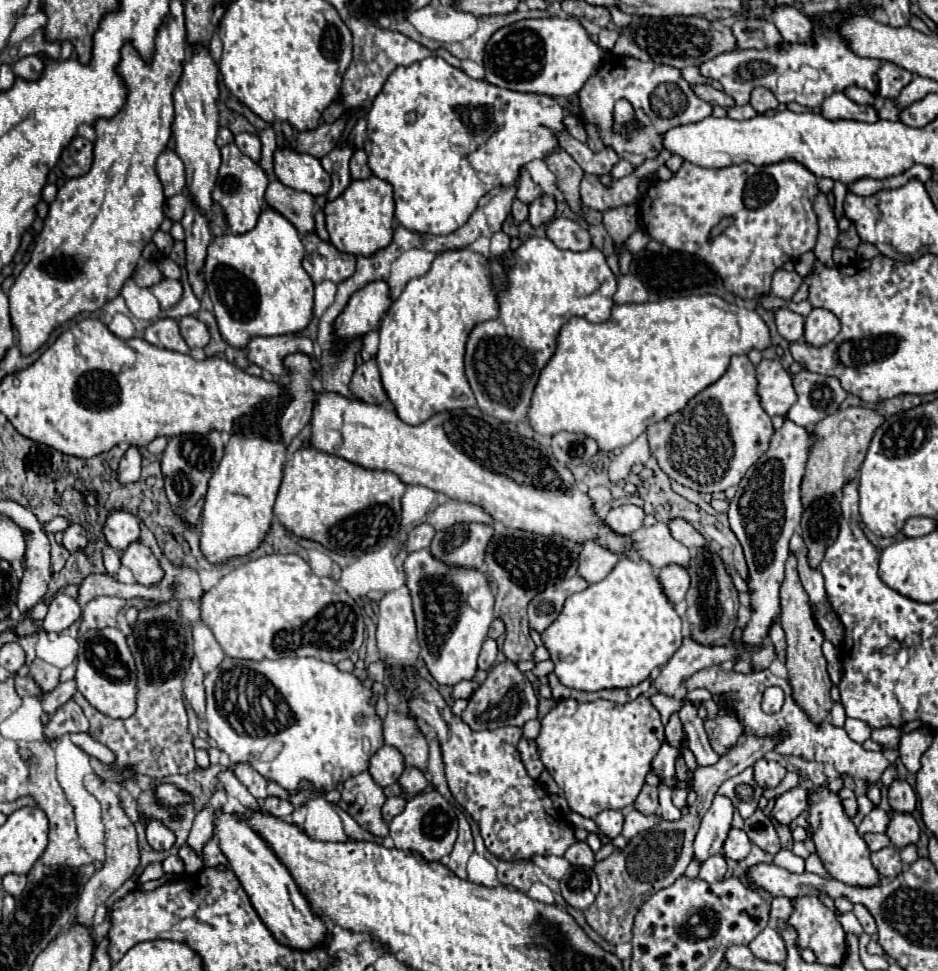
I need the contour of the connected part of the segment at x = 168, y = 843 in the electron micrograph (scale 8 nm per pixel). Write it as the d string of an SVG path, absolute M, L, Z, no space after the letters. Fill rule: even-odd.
M152 819L146 827L146 839L154 851L168 851L176 843L176 835L162 821Z

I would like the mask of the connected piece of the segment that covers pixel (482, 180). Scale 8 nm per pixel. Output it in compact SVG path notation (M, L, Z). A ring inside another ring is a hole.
M432 55L408 67L396 67L376 95L368 111L368 165L378 179L394 187L394 215L400 225L416 233L448 235L466 223L486 193L500 185L516 183L522 167L560 149L556 135L566 131L564 117L566 113L554 97L494 87L464 75L442 57Z

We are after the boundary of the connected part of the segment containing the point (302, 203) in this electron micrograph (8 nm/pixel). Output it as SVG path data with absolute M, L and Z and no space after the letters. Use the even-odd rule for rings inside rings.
M276 179L266 189L266 203L270 209L284 215L298 229L300 235L314 231L314 197L312 195L302 195L300 191L294 191Z

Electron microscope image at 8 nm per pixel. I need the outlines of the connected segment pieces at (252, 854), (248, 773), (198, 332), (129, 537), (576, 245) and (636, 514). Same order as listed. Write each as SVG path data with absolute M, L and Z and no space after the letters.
M222 809L216 811L214 835L218 837L220 851L228 859L228 867L234 871L238 881L242 883L252 907L264 921L264 925L272 931L272 935L294 949L306 951L314 947L314 943L322 943L322 935L326 935L324 921L312 911L306 897L300 893L290 871L282 865L276 857L272 847L256 833L244 819L236 817L234 813L226 813Z
M236 763L232 771L234 771L236 779L238 779L256 799L266 799L266 797L270 797L270 793L268 793L270 781L268 781L266 777L262 777L258 771L254 771L254 769L250 767L250 763Z
M196 317L180 319L180 333L190 349L204 349L210 341L206 325L202 321L198 321Z
M116 511L108 515L104 535L108 539L108 545L122 553L130 543L140 539L140 519L126 511Z
M554 219L546 225L546 235L548 239L558 247L558 249L568 249L568 251L588 251L592 247L592 237L588 229L580 227L572 219Z
M622 505L622 507L616 507L608 513L608 517L604 519L604 523L618 535L628 535L628 533L634 533L636 529L640 529L642 525L642 519L644 519L644 511L642 507L636 507L636 505Z

